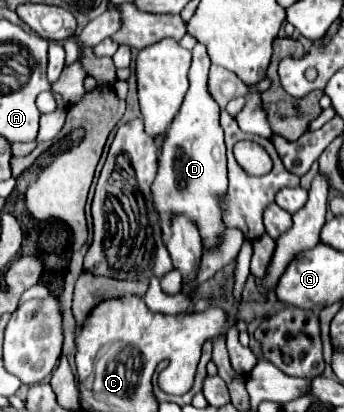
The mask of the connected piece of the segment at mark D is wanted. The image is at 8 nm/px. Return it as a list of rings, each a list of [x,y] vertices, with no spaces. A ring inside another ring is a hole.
[[[196,44],[192,50],[192,64],[188,70],[188,94],[184,98],[184,104],[172,122],[168,136],[162,144],[162,156],[158,164],[158,176],[152,184],[154,202],[158,206],[160,218],[162,218],[162,230],[170,234],[170,214],[186,214],[190,216],[196,226],[200,228],[204,246],[216,246],[218,236],[224,230],[222,212],[218,206],[218,198],[226,186],[226,146],[224,146],[224,132],[220,128],[218,116],[220,106],[210,98],[206,90],[206,76],[208,76],[210,60],[204,44]]]

